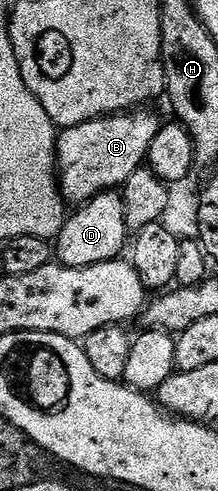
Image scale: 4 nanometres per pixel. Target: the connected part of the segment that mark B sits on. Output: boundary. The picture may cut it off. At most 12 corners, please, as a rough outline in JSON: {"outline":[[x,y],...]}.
{"outline":[[150,109],[59,130],[62,198],[121,188],[164,125]]}

